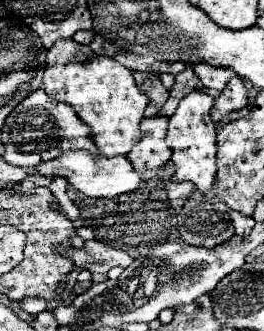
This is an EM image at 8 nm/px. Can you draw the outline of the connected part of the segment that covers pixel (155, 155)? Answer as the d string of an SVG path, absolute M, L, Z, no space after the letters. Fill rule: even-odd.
M165 115L145 117L141 121L141 139L133 147L133 151L127 155L127 159L133 163L133 167L143 173L161 167L171 159L171 149L165 143Z

